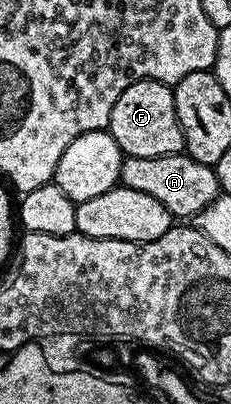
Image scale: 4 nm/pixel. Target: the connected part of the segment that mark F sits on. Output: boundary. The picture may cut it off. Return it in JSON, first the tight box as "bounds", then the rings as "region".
{"bounds":[107,79,185,157],"region":[[[140,79],[123,89],[119,101],[115,101],[115,109],[111,109],[107,130],[125,157],[167,157],[185,151],[183,129],[175,113],[173,87],[154,79]]]}

